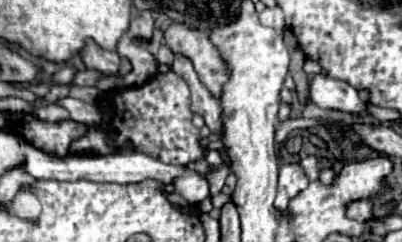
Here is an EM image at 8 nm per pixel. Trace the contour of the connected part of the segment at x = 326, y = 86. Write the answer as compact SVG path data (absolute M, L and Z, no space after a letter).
M319 73L311 79L309 91L311 91L309 99L321 109L335 109L335 111L357 115L357 117L369 115L369 109L361 101L359 91L353 89L345 81L331 79L331 77Z

